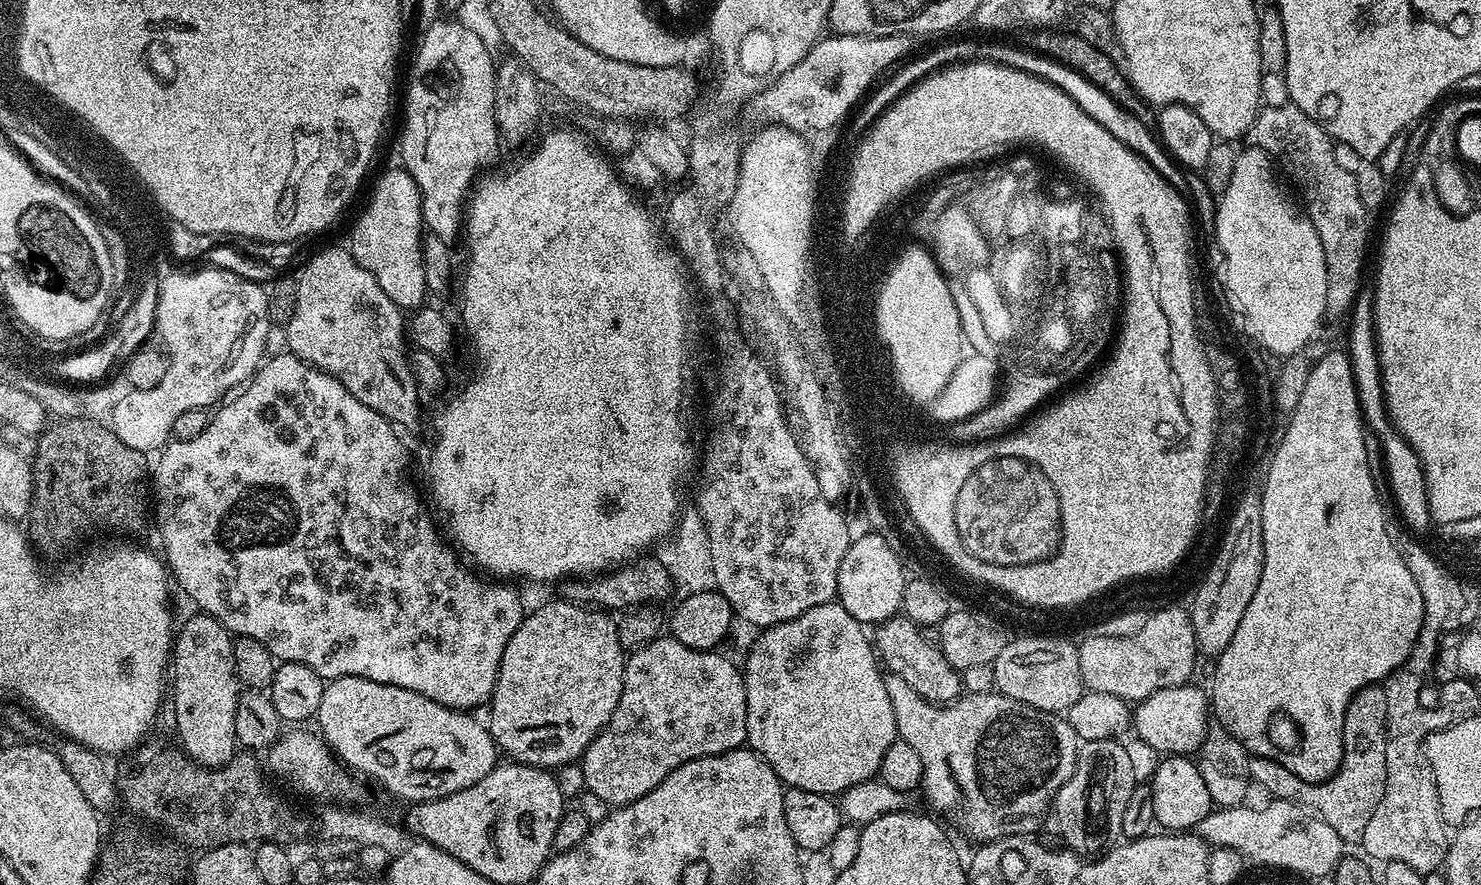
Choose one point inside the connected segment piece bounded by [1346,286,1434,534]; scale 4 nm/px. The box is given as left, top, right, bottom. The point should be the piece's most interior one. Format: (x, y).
(1405, 474)

